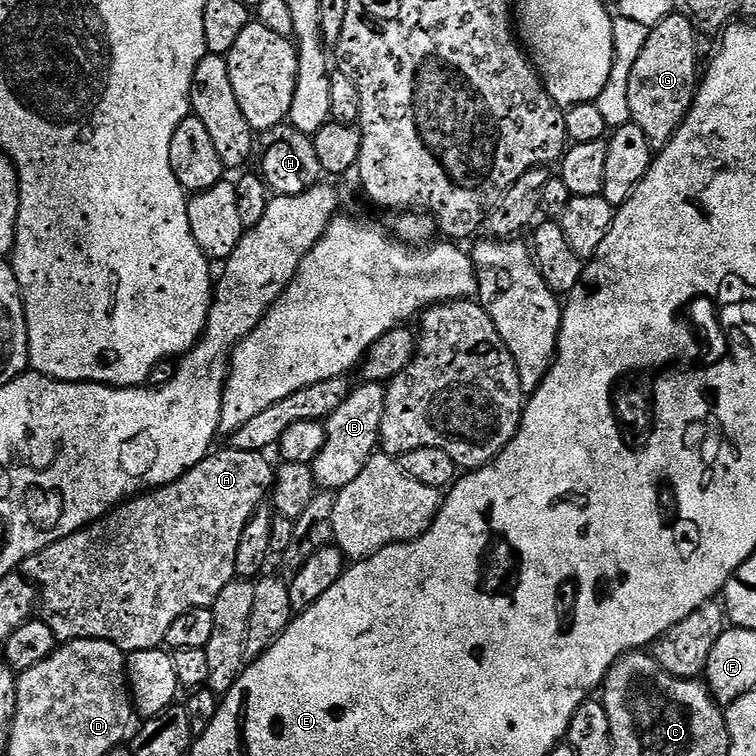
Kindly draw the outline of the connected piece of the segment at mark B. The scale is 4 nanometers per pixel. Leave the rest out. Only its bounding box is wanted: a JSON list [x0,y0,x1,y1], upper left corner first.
[312,383,386,490]

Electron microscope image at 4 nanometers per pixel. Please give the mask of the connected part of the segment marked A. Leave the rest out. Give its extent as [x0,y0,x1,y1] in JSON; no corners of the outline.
[22,447,274,654]

